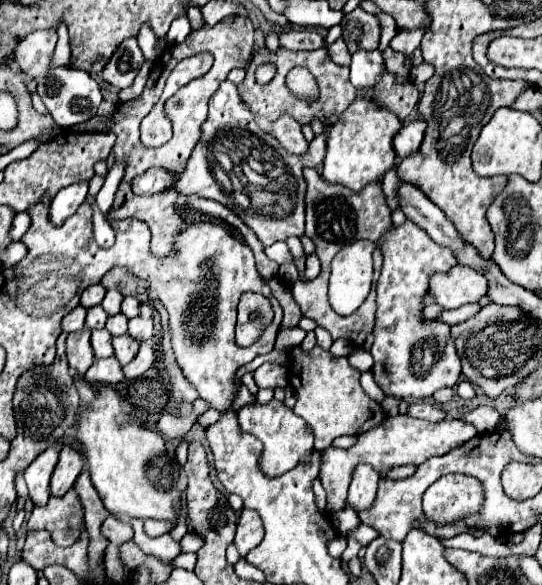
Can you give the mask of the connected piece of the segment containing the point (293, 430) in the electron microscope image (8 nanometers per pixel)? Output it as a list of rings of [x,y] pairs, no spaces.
[[[272,400],[266,406],[260,404],[246,404],[238,410],[240,428],[244,432],[254,434],[264,444],[264,454],[260,458],[260,468],[268,476],[280,476],[288,472],[290,468],[298,466],[300,462],[310,462],[310,456],[314,452],[312,444],[312,430],[308,430],[308,424],[296,416],[292,410],[288,410],[282,402]]]

